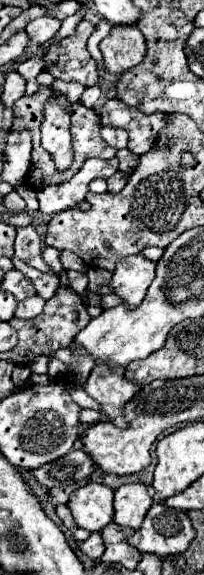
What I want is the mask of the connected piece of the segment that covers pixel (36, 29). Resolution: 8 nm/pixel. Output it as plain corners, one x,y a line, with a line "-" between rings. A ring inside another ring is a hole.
42,16
42,18
36,18
32,20
28,26
26,26
26,34
32,42
36,44
44,44
48,42
50,38
54,38
60,30
60,20
58,18
52,18
52,16

